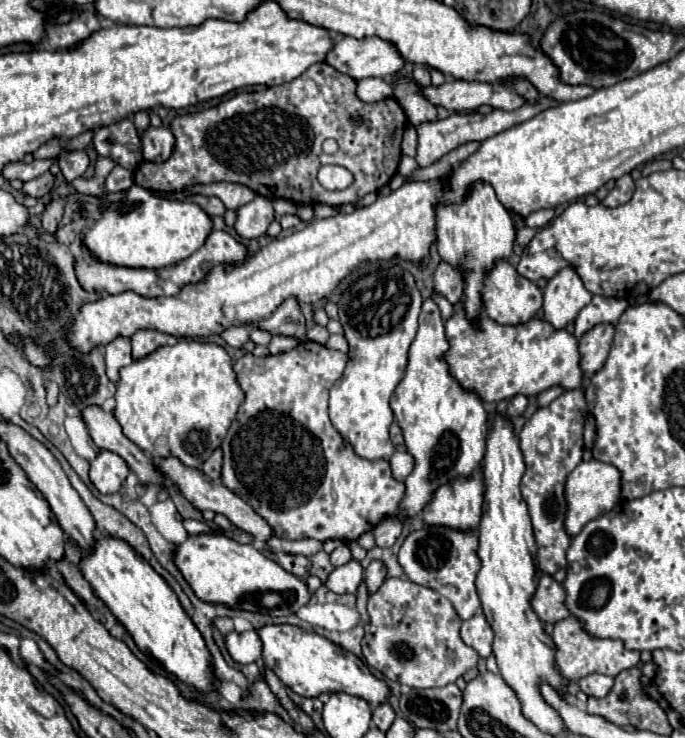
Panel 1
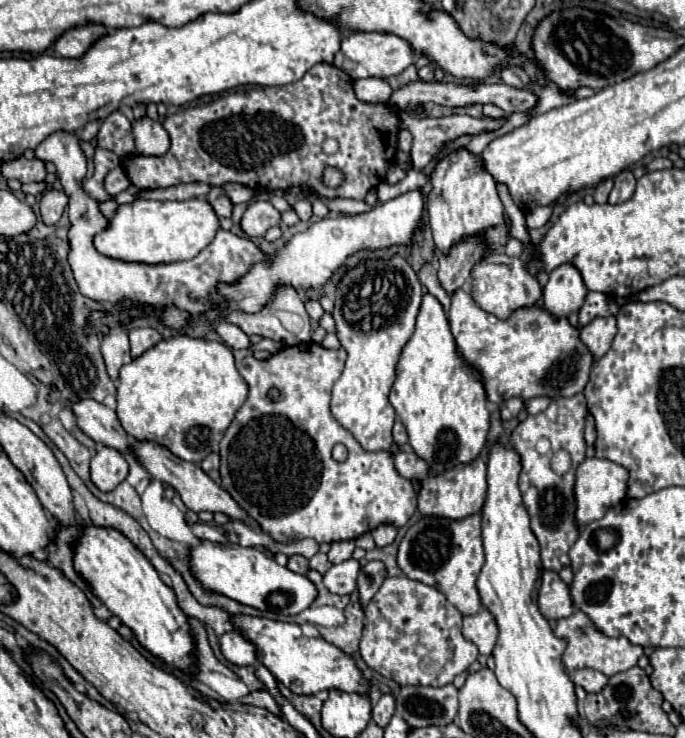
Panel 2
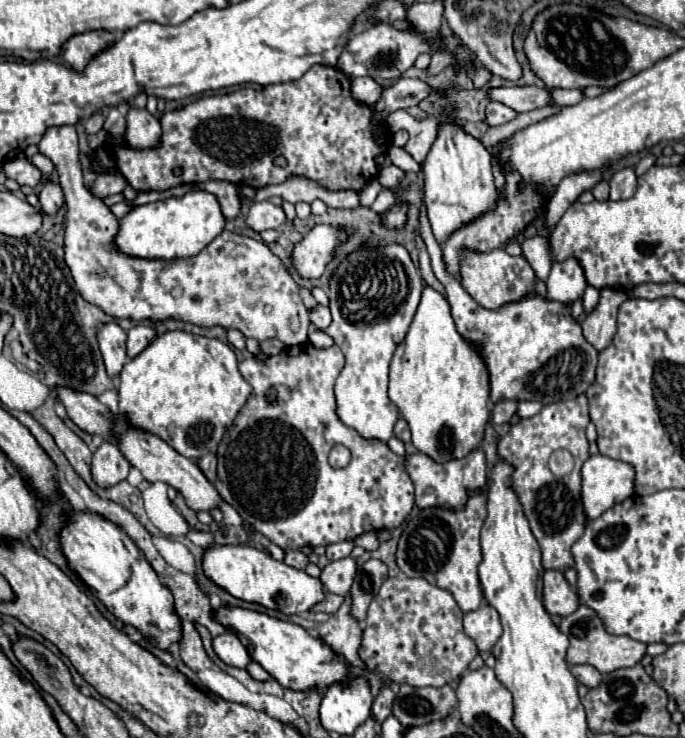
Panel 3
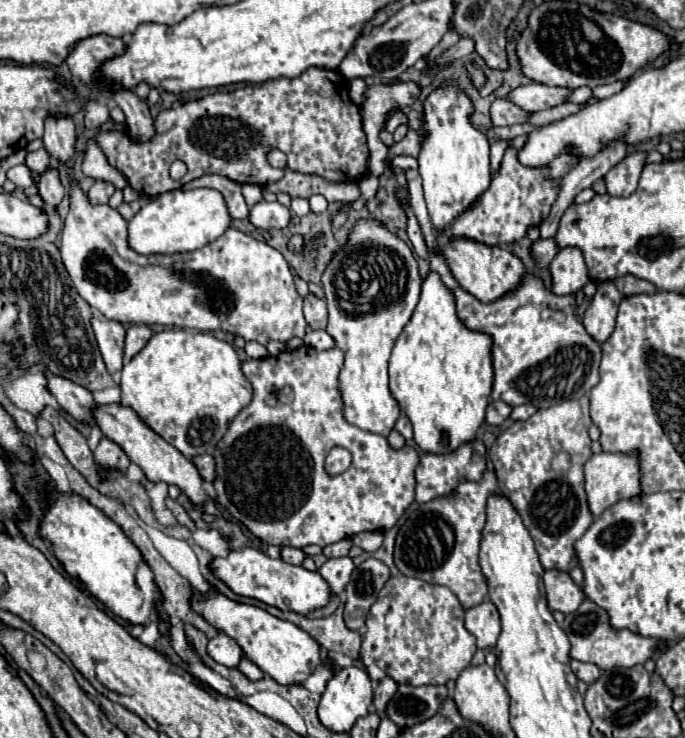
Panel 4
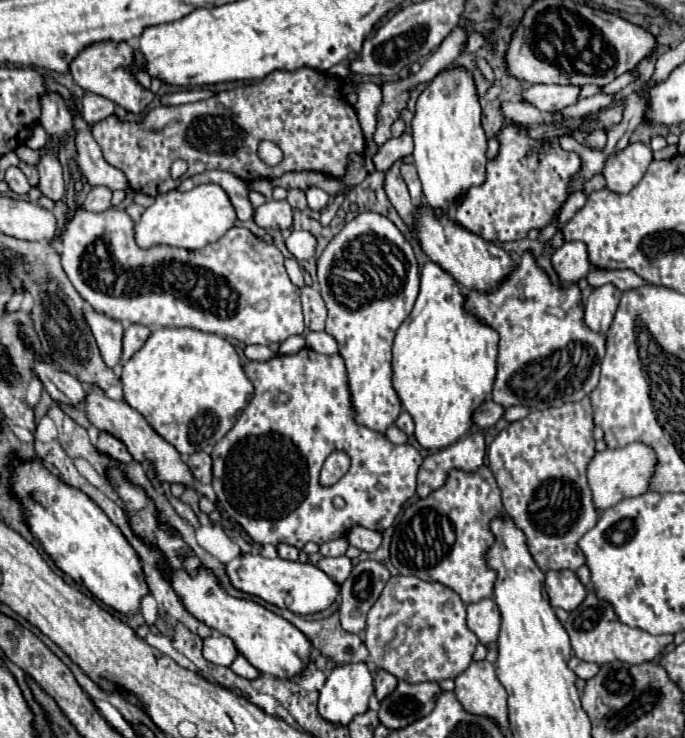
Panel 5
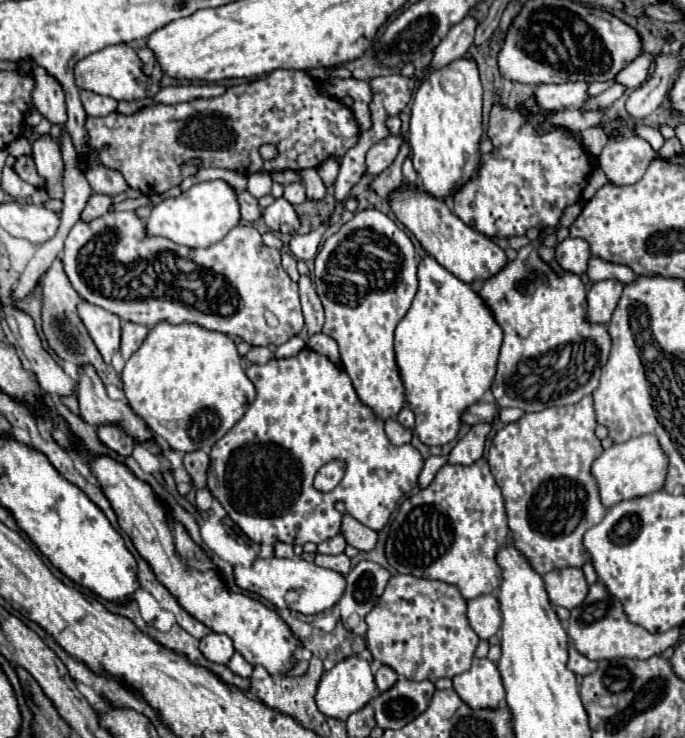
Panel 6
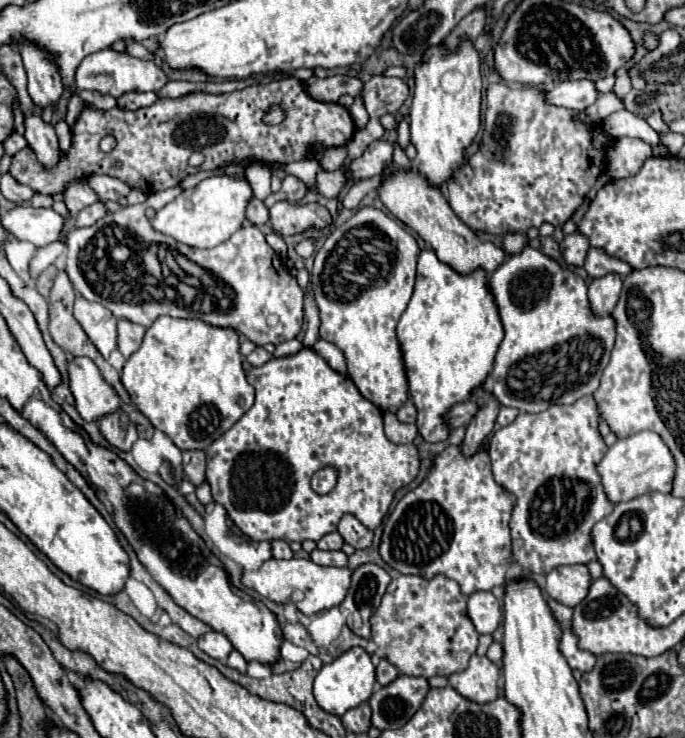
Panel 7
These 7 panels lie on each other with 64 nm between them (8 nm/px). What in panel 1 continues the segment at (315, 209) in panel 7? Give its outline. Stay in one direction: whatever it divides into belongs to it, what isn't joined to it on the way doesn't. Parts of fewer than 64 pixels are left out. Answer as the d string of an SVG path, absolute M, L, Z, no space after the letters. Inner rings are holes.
M256 196L252 202L238 208L236 232L242 238L258 238L266 234L272 220L274 220L272 202L264 196Z

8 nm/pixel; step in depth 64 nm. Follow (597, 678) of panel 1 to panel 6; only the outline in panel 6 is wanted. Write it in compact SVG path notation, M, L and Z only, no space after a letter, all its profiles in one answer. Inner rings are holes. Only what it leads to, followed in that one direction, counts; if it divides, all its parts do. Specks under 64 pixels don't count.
M568 644L568 668L574 672L574 674L592 674L596 670L596 662L594 660L588 660L584 654L576 652L576 648L572 648L572 644Z

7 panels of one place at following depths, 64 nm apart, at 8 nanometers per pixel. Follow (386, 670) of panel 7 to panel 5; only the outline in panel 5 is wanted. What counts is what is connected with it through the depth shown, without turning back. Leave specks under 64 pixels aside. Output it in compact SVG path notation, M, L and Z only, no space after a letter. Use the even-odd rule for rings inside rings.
M384 670L374 672L374 686L376 686L376 698L378 700L384 700L396 688L396 684L398 684L398 680L390 672L384 672Z

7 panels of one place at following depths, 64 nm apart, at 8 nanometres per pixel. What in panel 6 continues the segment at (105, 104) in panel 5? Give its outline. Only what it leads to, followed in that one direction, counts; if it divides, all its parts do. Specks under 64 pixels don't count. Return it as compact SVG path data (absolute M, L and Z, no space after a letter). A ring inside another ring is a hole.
M82 90L80 98L88 116L106 116L116 110L116 100L112 100L110 96L100 96L96 92Z

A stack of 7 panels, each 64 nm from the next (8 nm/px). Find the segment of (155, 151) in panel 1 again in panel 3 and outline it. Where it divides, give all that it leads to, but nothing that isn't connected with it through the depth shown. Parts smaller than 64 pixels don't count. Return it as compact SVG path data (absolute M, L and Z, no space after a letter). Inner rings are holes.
M128 104L126 132L128 132L128 144L132 148L154 148L160 144L162 136L158 118L152 116L146 108L134 108L132 104Z

